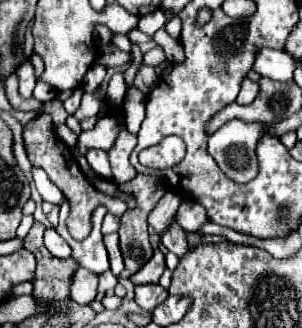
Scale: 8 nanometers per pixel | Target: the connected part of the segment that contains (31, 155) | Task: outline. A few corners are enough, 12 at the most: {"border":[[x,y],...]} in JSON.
{"border":[[50,114],[24,126],[26,154],[46,170],[72,210],[70,234],[90,234],[102,204],[120,216],[128,206],[98,192],[50,130]]}

